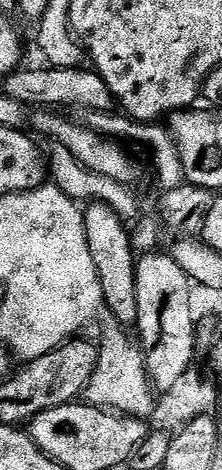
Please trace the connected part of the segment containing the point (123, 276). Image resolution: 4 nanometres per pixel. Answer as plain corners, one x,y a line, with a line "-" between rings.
92,204
84,210
84,231
86,232
86,240
88,241
88,247
90,248
90,256
94,262
94,268
96,269
96,275
100,278
100,287
102,288
102,292
104,293
104,305
106,307
107,313
112,313
114,317
121,318
122,321
131,323
133,319
136,317
136,308
135,308
135,272
136,272
136,263
137,259
134,257
134,251
131,247
131,239
130,239
130,230
129,227
124,227
125,224
121,217
118,216
115,211
111,209
111,207
103,205
103,204

